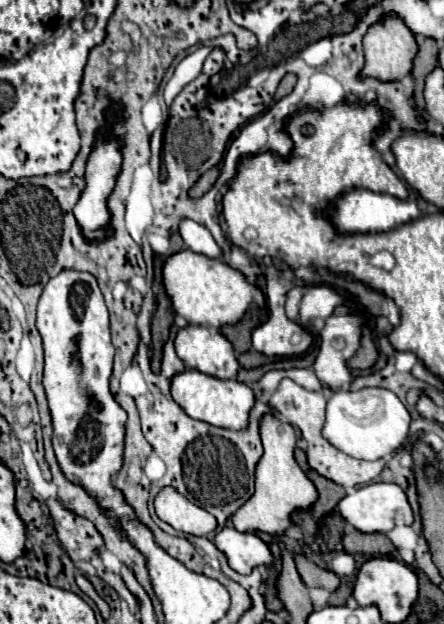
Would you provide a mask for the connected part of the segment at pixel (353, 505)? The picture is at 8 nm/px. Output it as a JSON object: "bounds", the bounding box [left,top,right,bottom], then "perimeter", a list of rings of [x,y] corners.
{"bounds":[338,482,412,534],"perimeter":[[[386,482],[368,484],[368,486],[354,490],[352,494],[346,494],[338,502],[338,510],[348,524],[352,524],[356,530],[366,532],[366,534],[370,534],[370,532],[384,532],[386,534],[396,526],[398,518],[412,524],[412,510],[410,510],[410,504],[408,504],[404,490],[396,484],[386,484]]]}

